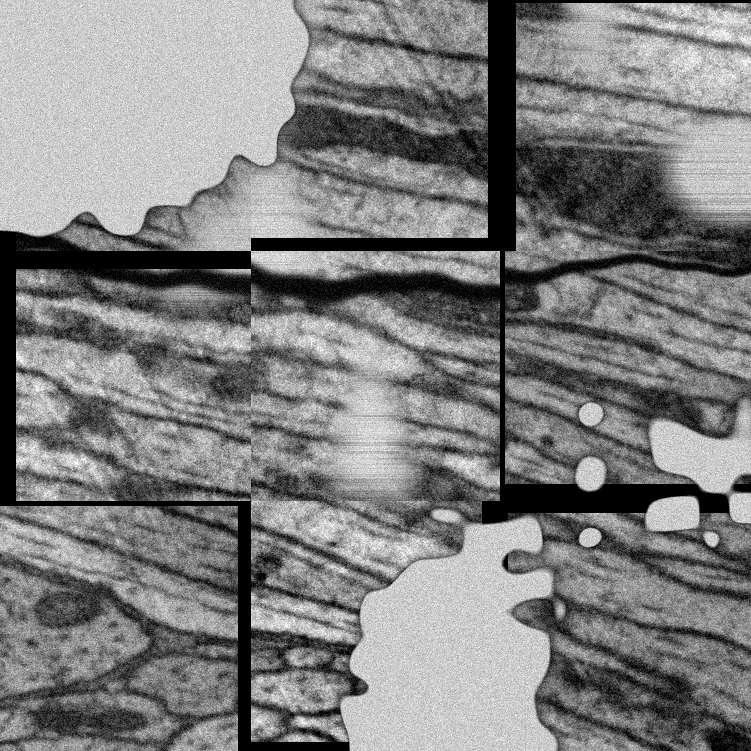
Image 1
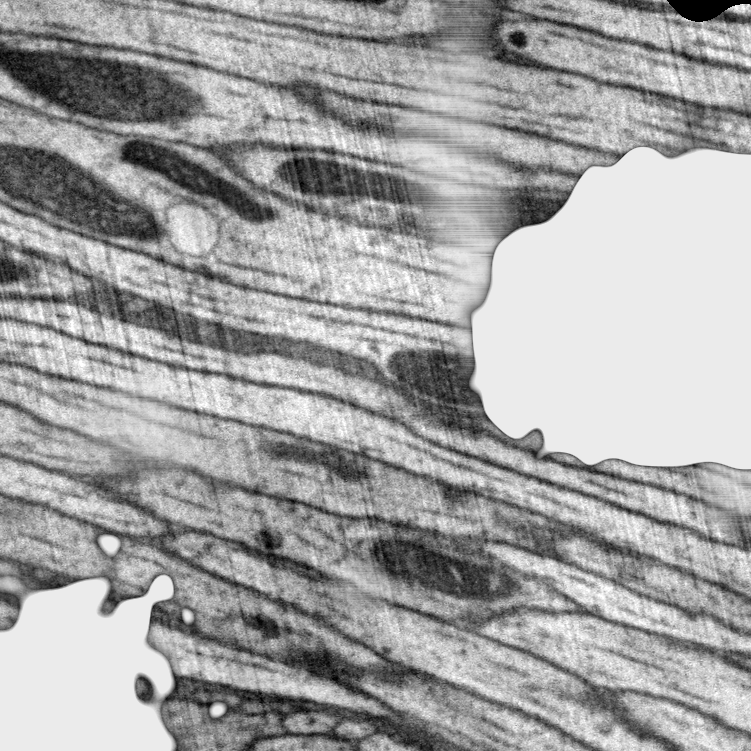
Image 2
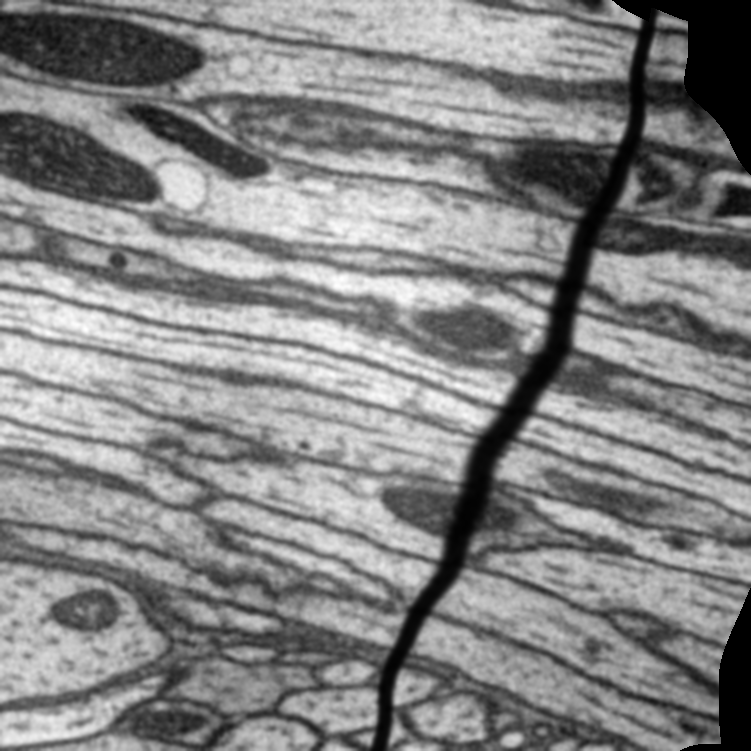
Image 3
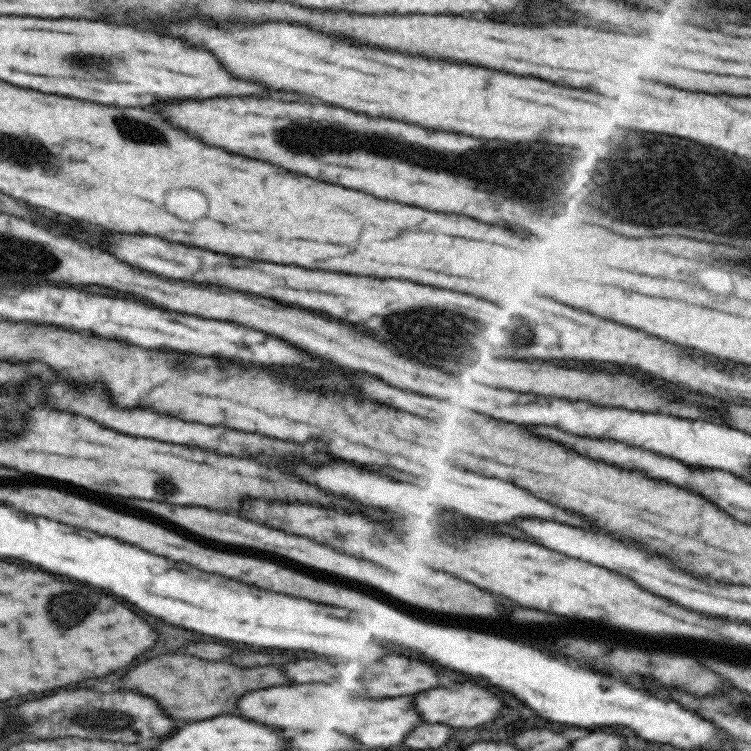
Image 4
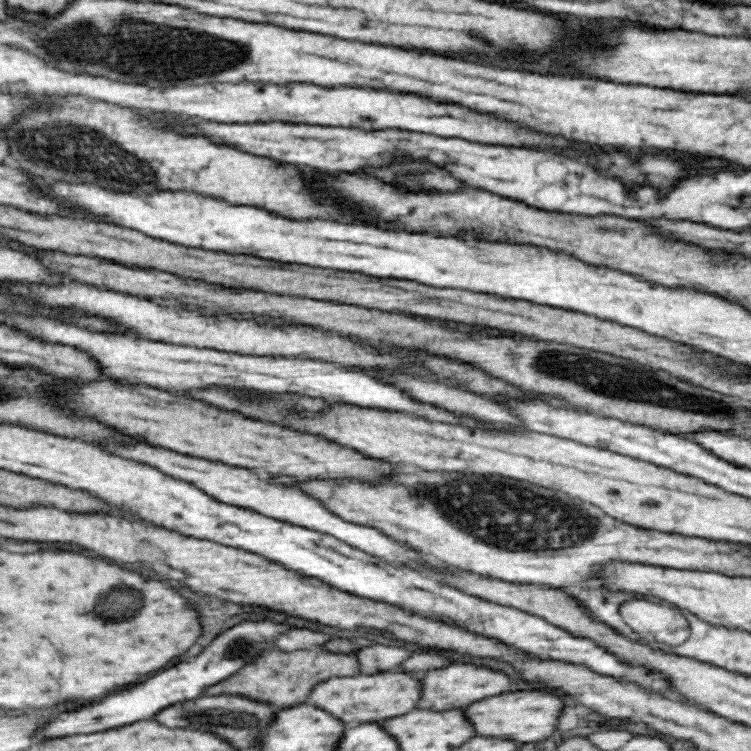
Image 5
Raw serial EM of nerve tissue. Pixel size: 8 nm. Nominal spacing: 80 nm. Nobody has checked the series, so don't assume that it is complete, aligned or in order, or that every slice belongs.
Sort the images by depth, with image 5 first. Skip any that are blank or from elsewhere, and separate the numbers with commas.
5, 3, 2, 1, 4

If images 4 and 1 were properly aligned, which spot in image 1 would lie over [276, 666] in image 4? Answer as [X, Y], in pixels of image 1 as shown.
[260, 652]

